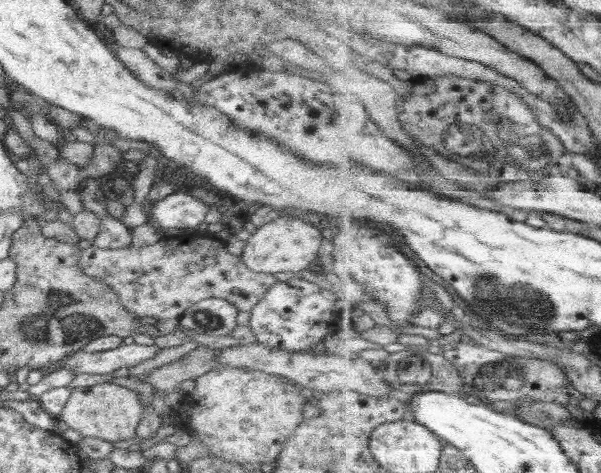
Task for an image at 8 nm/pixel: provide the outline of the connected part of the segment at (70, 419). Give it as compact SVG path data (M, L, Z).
M95 384L89 388L73 388L59 418L68 428L78 431L82 437L101 438L116 443L136 437L136 428L143 418L138 395L129 388L117 384Z

